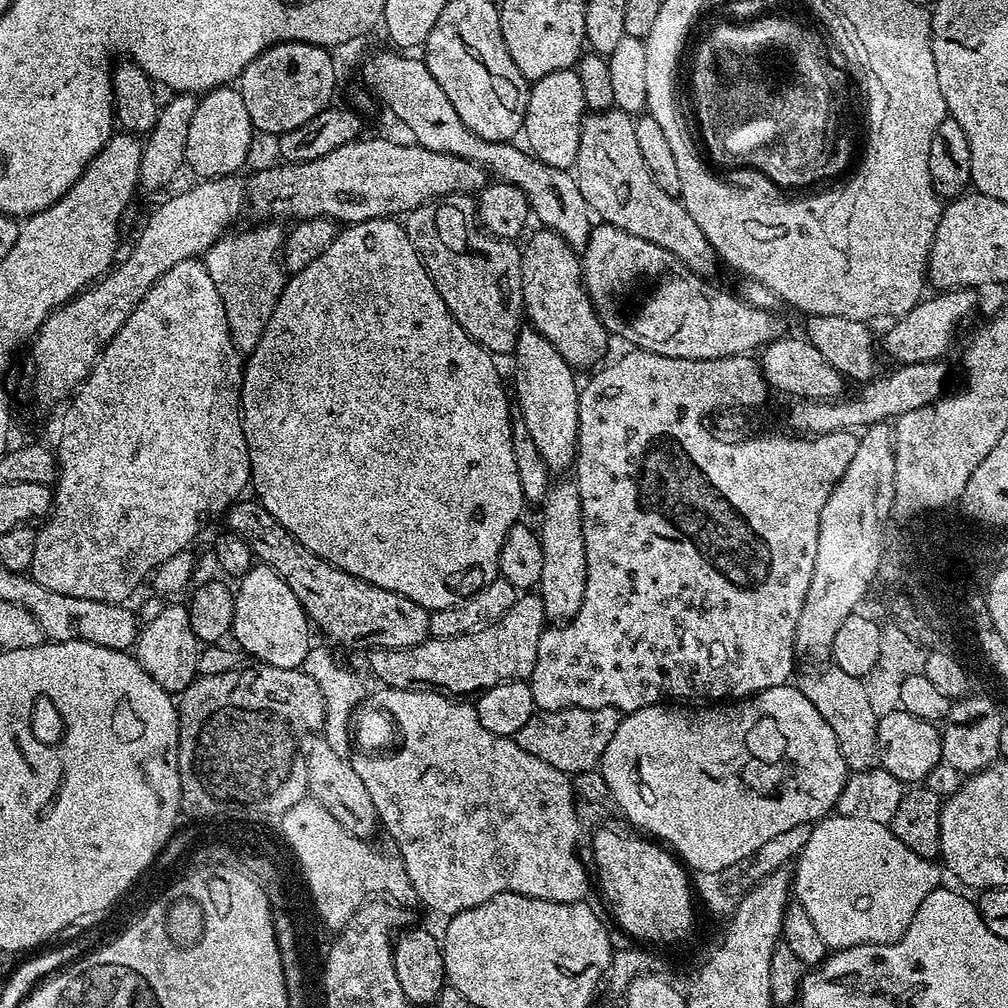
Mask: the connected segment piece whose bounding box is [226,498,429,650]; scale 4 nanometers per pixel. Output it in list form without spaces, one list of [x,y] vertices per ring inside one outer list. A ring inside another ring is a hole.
[[[241,498],[227,509],[227,531],[233,532],[250,546],[253,557],[265,564],[290,590],[313,625],[316,624],[336,644],[344,648],[409,648],[429,639],[429,609],[402,598],[382,586],[374,586],[354,574],[346,574],[329,560],[318,558],[298,542],[252,498]],[[249,499],[249,500],[248,500]]]

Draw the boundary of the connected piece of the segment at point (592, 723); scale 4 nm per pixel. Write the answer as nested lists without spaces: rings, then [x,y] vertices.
[[[567,708],[557,712],[537,711],[521,729],[514,739],[526,754],[542,758],[550,766],[565,774],[593,771],[599,765],[614,730],[618,730],[622,713],[616,708]]]

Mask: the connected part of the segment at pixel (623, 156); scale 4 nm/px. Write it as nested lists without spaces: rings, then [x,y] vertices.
[[[615,106],[603,112],[585,115],[584,125],[580,127],[578,158],[574,165],[574,175],[578,182],[578,190],[582,190],[582,198],[586,198],[589,209],[597,217],[600,215],[599,219],[603,223],[618,226],[618,230],[626,230],[626,234],[638,234],[638,238],[646,238],[646,242],[654,242],[654,246],[662,246],[662,250],[670,250],[674,258],[678,258],[696,275],[711,277],[711,272],[715,270],[716,264],[718,265],[716,251],[710,246],[706,234],[698,230],[698,222],[690,218],[683,203],[673,193],[662,190],[653,182],[650,170],[646,170],[642,150],[638,150],[635,129],[635,119]]]

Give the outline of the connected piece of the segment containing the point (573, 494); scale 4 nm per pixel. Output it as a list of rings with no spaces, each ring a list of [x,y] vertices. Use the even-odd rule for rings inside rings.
[[[571,479],[553,483],[542,501],[544,513],[538,523],[542,542],[542,578],[538,595],[542,598],[544,619],[548,622],[573,620],[586,594],[586,538],[582,534],[582,502]]]

